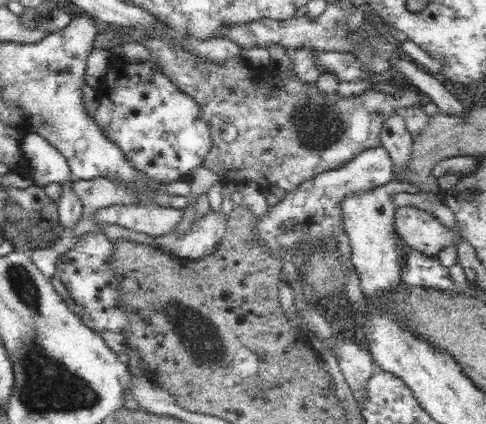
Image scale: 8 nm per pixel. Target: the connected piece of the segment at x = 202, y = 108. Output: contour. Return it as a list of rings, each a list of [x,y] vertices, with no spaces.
[[[172,37],[154,38],[150,42],[144,42],[144,45],[150,49],[151,58],[164,69],[172,82],[196,103],[198,119],[208,124],[212,146],[200,165],[215,172],[222,184],[254,182],[262,190],[270,184],[276,184],[285,191],[294,190],[300,182],[312,178],[314,174],[337,169],[368,150],[380,149],[380,130],[384,118],[396,110],[421,106],[426,97],[415,87],[399,88],[396,92],[384,92],[373,87],[348,96],[340,94],[338,89],[324,91],[318,85],[318,80],[304,81],[293,67],[281,72],[278,62],[258,68],[252,66],[240,53],[218,59],[190,49],[188,45]]]

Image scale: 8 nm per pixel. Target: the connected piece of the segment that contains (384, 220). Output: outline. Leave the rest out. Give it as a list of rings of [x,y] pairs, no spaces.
[[[392,181],[386,187],[369,192],[366,197],[350,198],[344,202],[342,218],[344,218],[345,232],[352,247],[351,261],[359,276],[359,285],[363,291],[368,291],[368,293],[373,293],[375,290],[393,285],[401,280],[399,266],[405,260],[405,252],[400,247],[402,246],[400,239],[394,233],[393,212],[397,206],[392,203],[392,198],[390,198],[391,194],[400,192],[419,193],[416,186],[410,186],[406,182]]]

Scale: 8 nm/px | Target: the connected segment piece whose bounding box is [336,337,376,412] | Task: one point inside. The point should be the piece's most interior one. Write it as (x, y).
(356, 363)

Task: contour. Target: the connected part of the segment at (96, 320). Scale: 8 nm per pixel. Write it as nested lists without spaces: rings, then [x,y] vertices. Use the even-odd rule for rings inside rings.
[[[103,232],[85,233],[84,240],[80,242],[78,248],[69,250],[67,254],[69,260],[64,262],[68,263],[68,268],[62,274],[61,280],[68,292],[70,292],[73,300],[84,307],[86,311],[86,316],[83,317],[84,322],[94,328],[96,332],[104,329],[119,332],[127,323],[125,314],[117,309],[116,298],[118,298],[118,288],[116,288],[116,282],[103,264],[108,256],[110,256],[110,250],[113,249],[114,245],[106,238]],[[76,267],[80,267],[78,272],[75,272]]]

